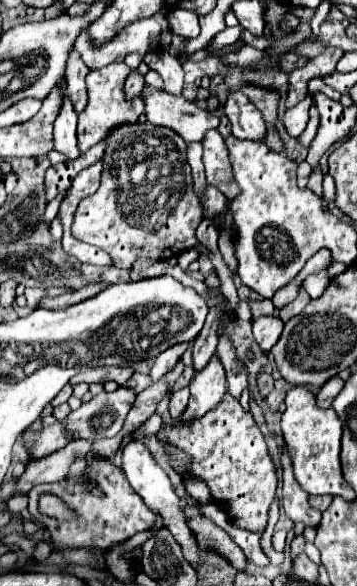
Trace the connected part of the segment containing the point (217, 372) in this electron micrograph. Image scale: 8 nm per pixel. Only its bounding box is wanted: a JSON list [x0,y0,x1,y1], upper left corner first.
[181,356,227,420]

